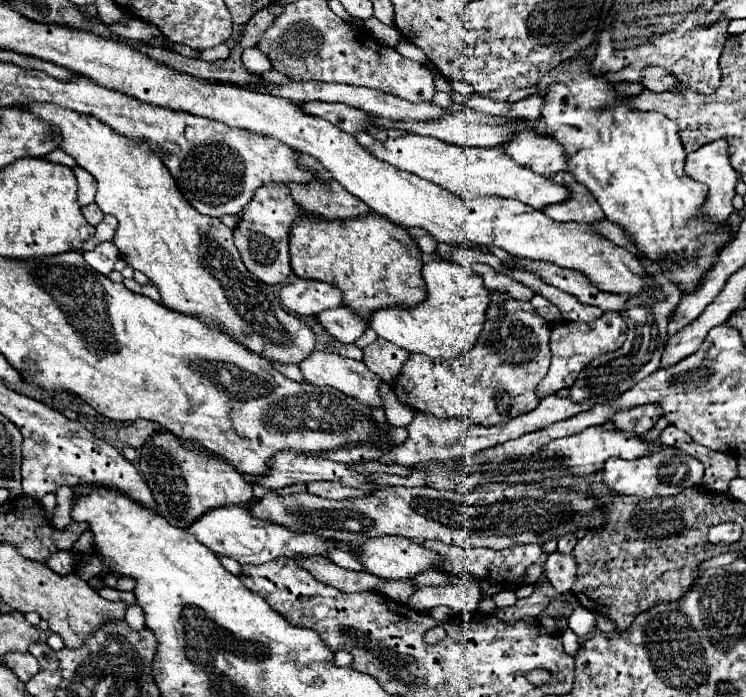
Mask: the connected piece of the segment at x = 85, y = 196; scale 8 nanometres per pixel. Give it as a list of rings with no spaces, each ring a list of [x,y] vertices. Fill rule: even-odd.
[[[73,167],[73,173],[75,173],[77,181],[79,181],[79,195],[77,195],[79,203],[81,203],[81,205],[93,203],[93,199],[95,199],[95,189],[97,189],[95,177],[93,177],[91,173],[87,173],[85,169],[81,169],[81,167]]]

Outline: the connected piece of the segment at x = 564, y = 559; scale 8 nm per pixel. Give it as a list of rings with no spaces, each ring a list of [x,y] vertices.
[[[553,551],[553,553],[549,553],[543,567],[545,567],[545,577],[555,587],[557,595],[569,593],[573,589],[575,573],[577,573],[577,563],[575,563],[573,553]]]

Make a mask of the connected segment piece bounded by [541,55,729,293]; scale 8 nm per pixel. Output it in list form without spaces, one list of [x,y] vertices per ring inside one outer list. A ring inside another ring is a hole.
[[[585,55],[557,65],[551,71],[551,77],[553,81],[545,87],[543,95],[541,121],[545,123],[547,133],[563,147],[563,153],[567,155],[567,171],[577,183],[585,185],[593,193],[609,221],[621,225],[633,235],[641,255],[647,255],[649,259],[665,257],[665,273],[669,273],[669,279],[689,293],[689,289],[697,287],[705,269],[713,265],[719,249],[729,241],[729,237],[723,231],[723,225],[727,223],[711,223],[707,219],[691,221],[697,215],[699,205],[705,201],[707,189],[683,171],[687,153],[679,141],[677,123],[657,111],[631,111],[633,107],[629,97],[619,95],[605,75],[591,73],[591,63]],[[705,233],[715,233],[715,237],[707,237],[707,241],[703,241],[701,235]]]

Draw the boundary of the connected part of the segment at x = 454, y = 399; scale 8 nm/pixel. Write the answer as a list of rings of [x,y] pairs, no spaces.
[[[505,293],[501,303],[491,299],[487,307],[485,329],[489,327],[493,329],[491,335],[479,337],[471,351],[455,359],[409,355],[393,383],[397,399],[413,411],[429,413],[439,419],[455,417],[487,427],[505,425],[513,417],[533,411],[539,403],[537,385],[547,375],[551,363],[549,323],[529,301],[519,301]]]

